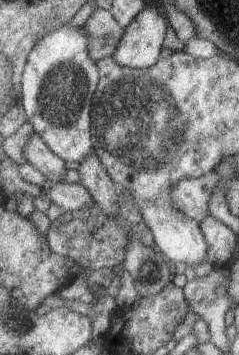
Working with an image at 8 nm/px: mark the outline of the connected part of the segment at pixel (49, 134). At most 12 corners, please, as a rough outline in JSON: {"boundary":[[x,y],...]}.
{"boundary":[[70,24],[34,48],[27,122],[66,163],[94,152],[101,76]]}

